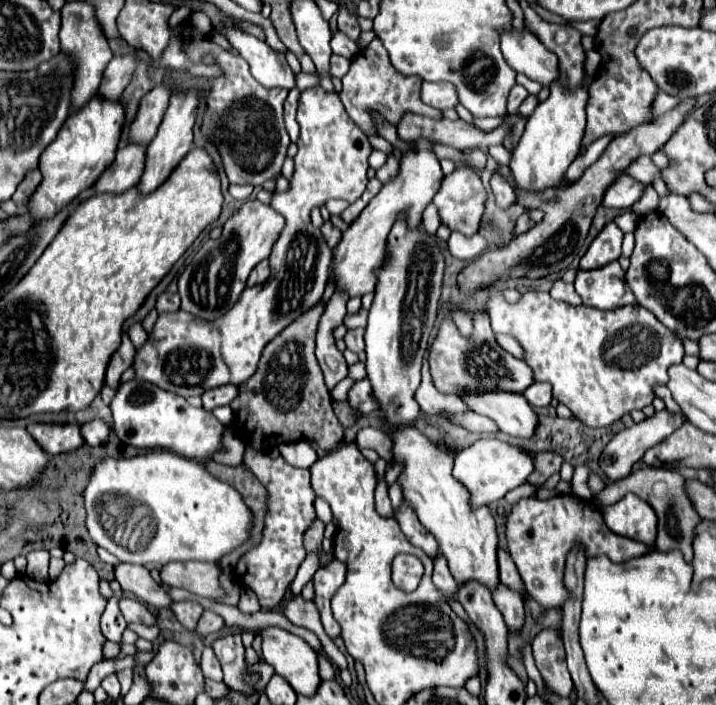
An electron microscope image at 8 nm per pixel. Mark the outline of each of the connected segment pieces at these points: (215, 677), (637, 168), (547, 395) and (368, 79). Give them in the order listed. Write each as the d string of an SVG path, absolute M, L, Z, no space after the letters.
M204 647L200 667L202 667L202 671L204 671L204 677L206 677L206 679L212 679L212 681L222 681L220 661L218 661L218 659L216 659L216 655L212 653L212 647Z
M650 157L636 159L636 163L628 169L628 175L632 175L634 179L638 179L642 183L654 183L654 179L662 179L660 169L652 163Z
M532 383L524 391L524 397L532 407L546 407L552 399L552 387L548 383Z
M374 37L374 41L352 59L350 71L342 77L340 99L342 99L348 115L354 119L354 123L360 125L368 137L372 137L372 135L378 135L372 113L378 113L384 121L388 121L394 127L400 123L400 119L406 113L428 115L430 119L442 119L442 111L428 107L420 99L420 83L422 83L420 77L402 77L400 73L396 73L394 67L390 65L390 61L386 59L384 45L380 43L378 37Z

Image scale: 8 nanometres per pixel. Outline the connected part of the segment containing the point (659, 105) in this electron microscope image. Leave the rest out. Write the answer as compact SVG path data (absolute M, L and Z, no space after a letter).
M660 91L658 97L656 97L656 101L654 101L654 111L656 111L656 115L662 115L662 113L672 111L672 107L676 107L676 105L680 105L680 99L676 99L676 97Z

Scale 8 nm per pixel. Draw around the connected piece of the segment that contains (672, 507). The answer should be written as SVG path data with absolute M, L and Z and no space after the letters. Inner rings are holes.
M644 467L640 471L634 471L630 473L628 477L620 479L620 481L614 481L610 485L606 485L600 493L594 495L594 503L596 507L606 507L606 505L612 505L616 501L620 501L624 495L628 493L634 493L638 495L640 499L644 499L656 513L658 517L658 539L656 539L656 549L658 551L682 551L684 559L690 563L692 561L692 539L694 539L694 527L696 523L700 521L698 513L694 511L686 491L684 491L684 477L676 471L670 471L670 469L654 469L654 467Z

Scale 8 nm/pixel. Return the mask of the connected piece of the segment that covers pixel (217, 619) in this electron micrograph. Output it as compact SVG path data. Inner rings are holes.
M204 611L202 617L200 617L200 623L198 623L198 633L200 633L200 635L210 635L210 633L220 631L224 625L226 625L226 623L224 623L224 619L222 619L218 613L214 613L214 611Z

